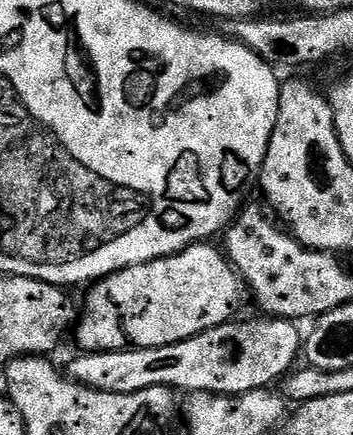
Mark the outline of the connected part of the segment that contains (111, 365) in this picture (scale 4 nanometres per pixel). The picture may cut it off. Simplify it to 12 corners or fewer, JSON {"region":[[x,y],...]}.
{"region":[[260,315],[166,347],[81,352],[98,391],[267,389],[302,353],[300,325]]}

